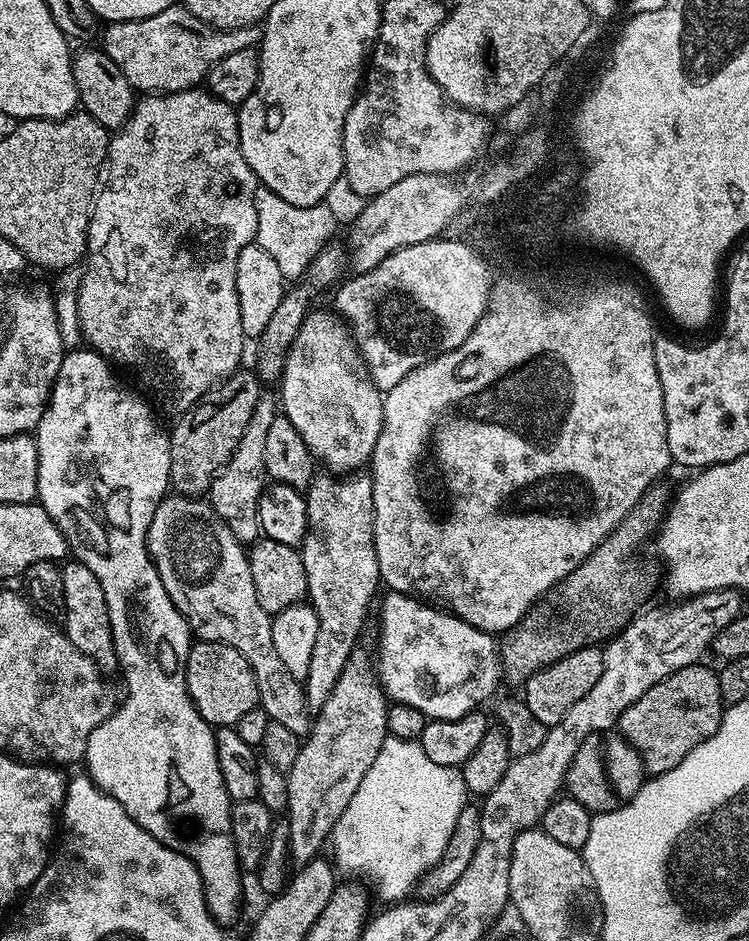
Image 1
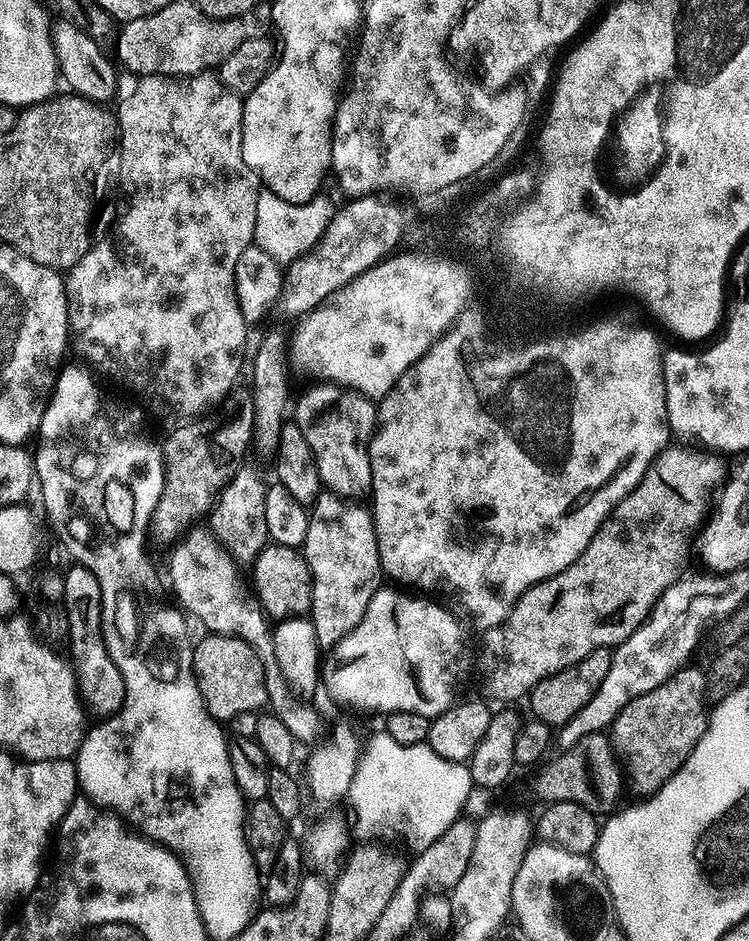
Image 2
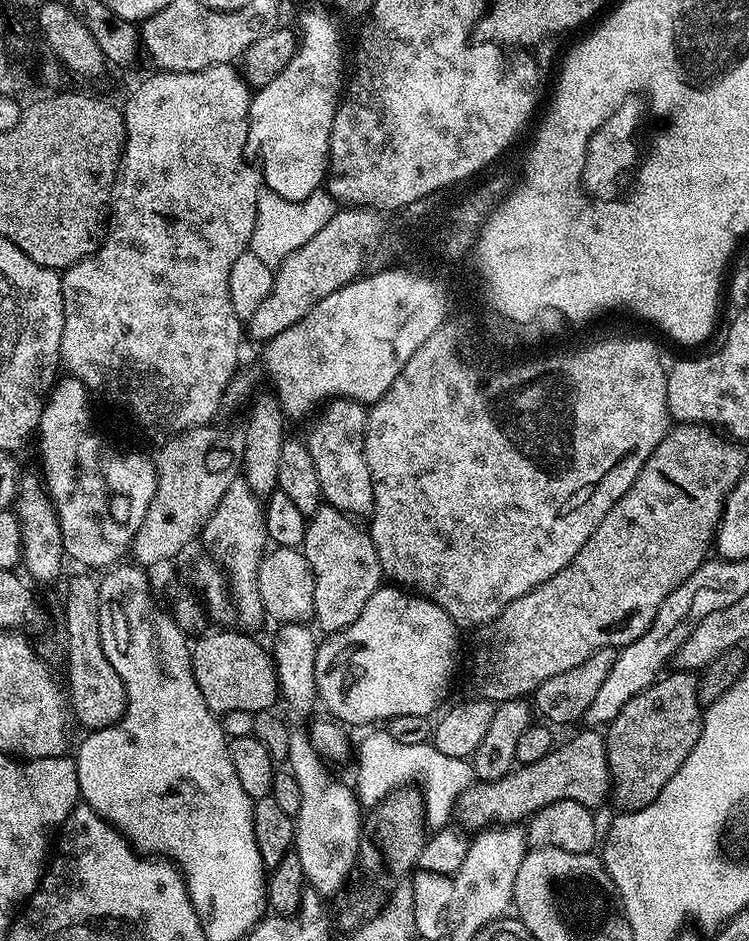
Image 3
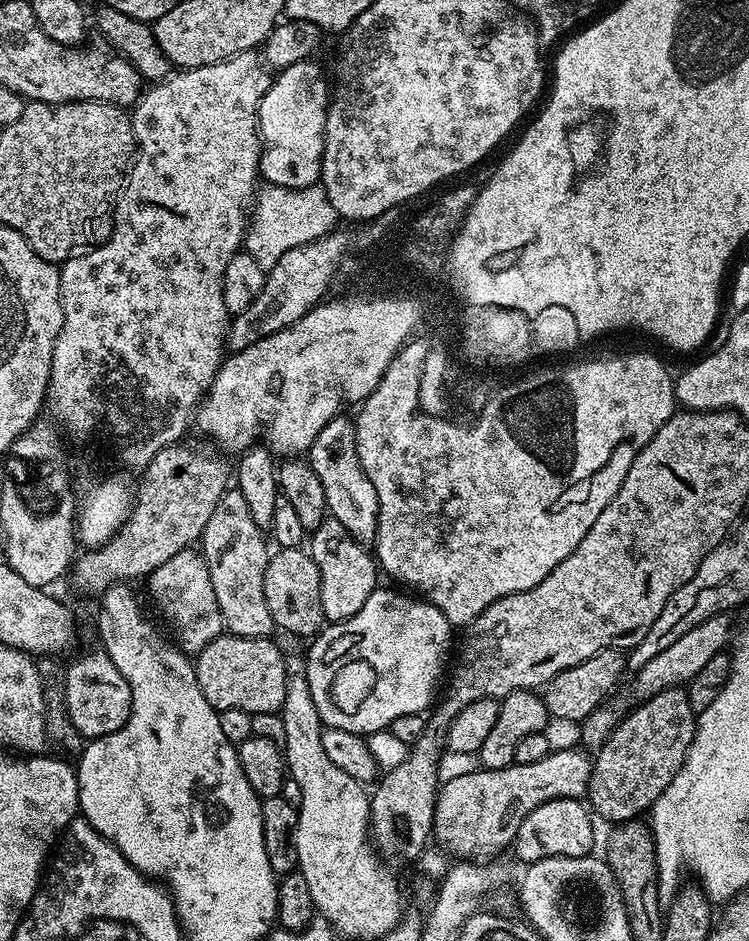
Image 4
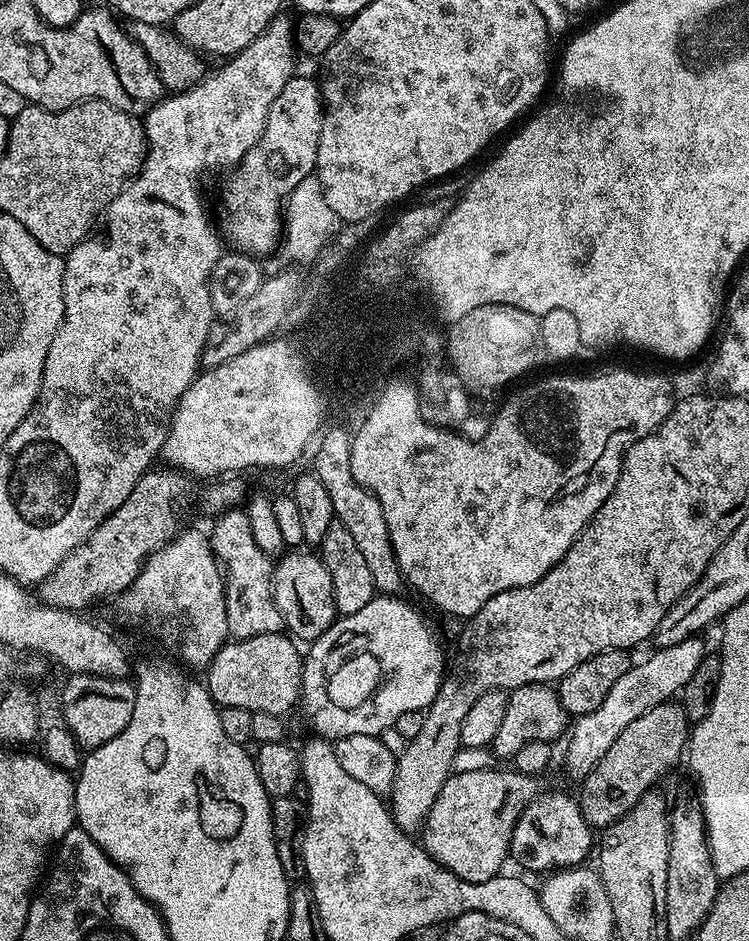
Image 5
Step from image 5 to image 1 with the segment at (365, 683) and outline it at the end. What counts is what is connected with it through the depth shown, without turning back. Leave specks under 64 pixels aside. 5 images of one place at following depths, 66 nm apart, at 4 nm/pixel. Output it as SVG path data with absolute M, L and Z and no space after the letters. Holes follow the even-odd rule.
M394 591L386 595L380 608L376 647L377 676L385 695L395 703L421 710L424 716L434 720L457 720L481 707L480 704L495 692L502 681L502 665L495 637L417 597Z

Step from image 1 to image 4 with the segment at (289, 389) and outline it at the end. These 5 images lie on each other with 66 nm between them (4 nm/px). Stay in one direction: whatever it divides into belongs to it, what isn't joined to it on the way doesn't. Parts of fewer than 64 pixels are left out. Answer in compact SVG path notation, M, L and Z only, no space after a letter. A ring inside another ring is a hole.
M341 414L326 422L308 447L306 459L312 465L314 474L318 474L318 482L322 482L322 490L326 490L326 506L328 516L342 522L346 530L359 544L371 545L376 539L376 515L378 514L378 494L374 494L374 482L366 478L362 470L362 462L358 462L358 446L356 445L356 425L347 415Z

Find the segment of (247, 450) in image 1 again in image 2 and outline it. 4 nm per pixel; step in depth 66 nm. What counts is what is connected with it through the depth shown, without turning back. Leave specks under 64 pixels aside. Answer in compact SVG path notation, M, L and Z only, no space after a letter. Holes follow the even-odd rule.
M241 466L228 480L228 485L220 491L216 503L210 509L210 527L224 543L224 548L241 565L251 565L256 555L270 543L266 530L266 484L249 466Z

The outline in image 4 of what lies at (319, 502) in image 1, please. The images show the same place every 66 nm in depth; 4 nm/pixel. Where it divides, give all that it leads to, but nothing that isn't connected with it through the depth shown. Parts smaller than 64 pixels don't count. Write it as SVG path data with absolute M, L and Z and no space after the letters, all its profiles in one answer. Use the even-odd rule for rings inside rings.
M325 518L316 527L316 531L311 533L310 544L311 540L310 551L318 566L318 574L322 578L322 610L325 621L343 621L358 614L358 610L362 609L366 600L370 598L370 594L378 587L378 581L376 581L378 564L373 553L365 545L359 544L350 534L350 530L346 530L346 526L342 526L342 522L331 518Z

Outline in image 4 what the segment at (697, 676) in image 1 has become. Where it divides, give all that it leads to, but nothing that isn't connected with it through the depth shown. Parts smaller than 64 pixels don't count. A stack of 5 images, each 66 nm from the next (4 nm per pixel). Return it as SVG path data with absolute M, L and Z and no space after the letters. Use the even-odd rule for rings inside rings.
M683 687L667 688L635 706L637 708L625 720L623 717L617 723L592 761L586 800L591 811L599 819L601 816L609 820L612 826L635 821L651 809L683 766L696 736L698 714L690 706L690 698Z

